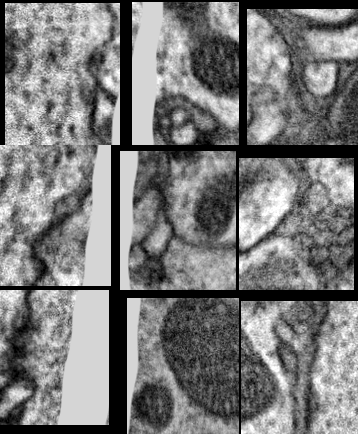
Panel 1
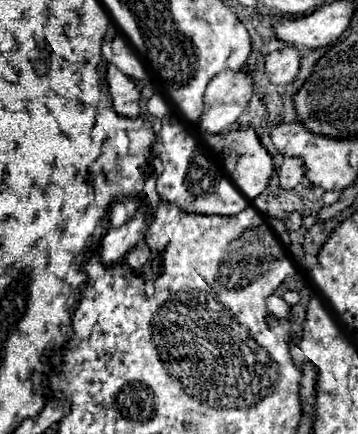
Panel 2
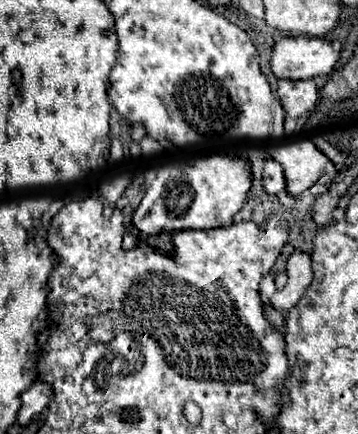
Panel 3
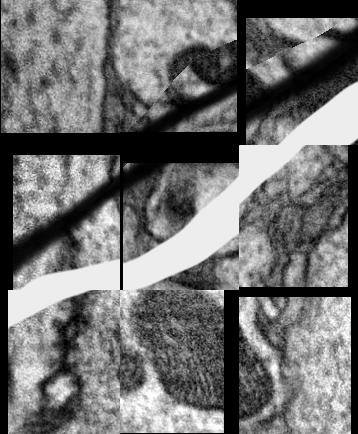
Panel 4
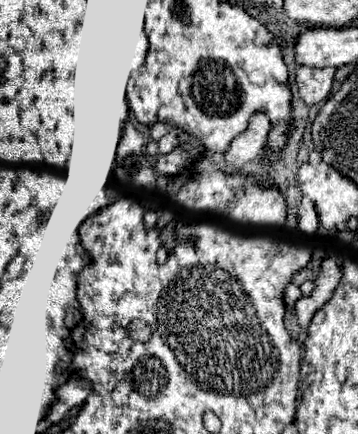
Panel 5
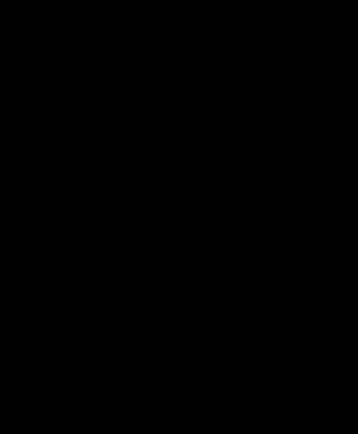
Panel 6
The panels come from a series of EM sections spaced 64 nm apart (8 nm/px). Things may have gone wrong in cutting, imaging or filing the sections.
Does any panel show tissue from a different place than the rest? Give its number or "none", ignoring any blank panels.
none

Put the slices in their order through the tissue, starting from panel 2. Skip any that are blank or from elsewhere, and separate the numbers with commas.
2, 1, 5, 3, 4

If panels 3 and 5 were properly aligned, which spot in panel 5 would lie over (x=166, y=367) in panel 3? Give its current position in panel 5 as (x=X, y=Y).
(x=189, y=381)

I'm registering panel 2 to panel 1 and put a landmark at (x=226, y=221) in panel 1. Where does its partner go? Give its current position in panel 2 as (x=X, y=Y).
(x=213, y=192)

